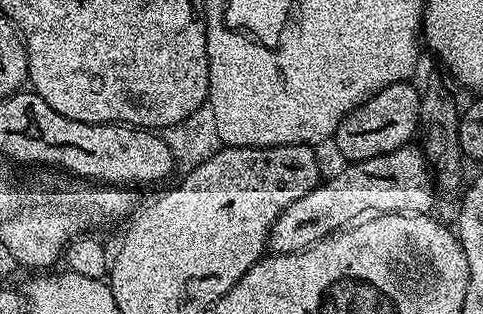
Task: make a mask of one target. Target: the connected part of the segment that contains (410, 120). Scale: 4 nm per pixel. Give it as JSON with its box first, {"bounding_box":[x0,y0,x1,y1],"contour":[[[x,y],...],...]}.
{"bounding_box":[332,82,420,162],"contour":[[[403,82],[388,86],[346,115],[332,137],[332,144],[338,147],[339,154],[347,156],[345,159],[350,162],[367,160],[383,156],[411,143],[420,128],[418,119],[420,92],[412,85],[413,83]]]}

